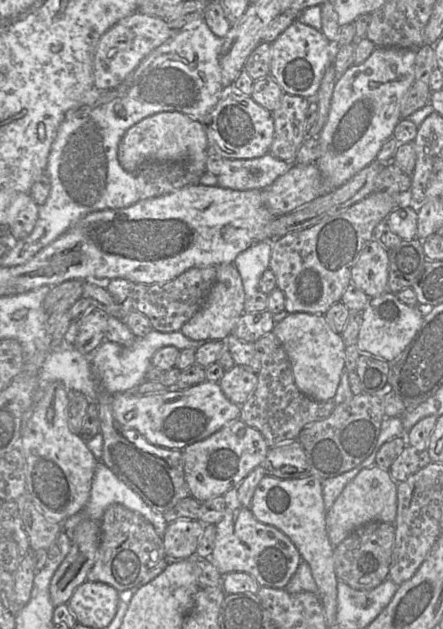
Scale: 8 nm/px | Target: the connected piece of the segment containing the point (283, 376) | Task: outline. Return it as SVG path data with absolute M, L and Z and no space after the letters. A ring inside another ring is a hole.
M267 333L254 342L261 362L255 389L241 406L239 419L261 432L269 447L297 440L302 429L327 418L334 410L333 400L320 402L303 394L295 384L291 363L278 338Z

